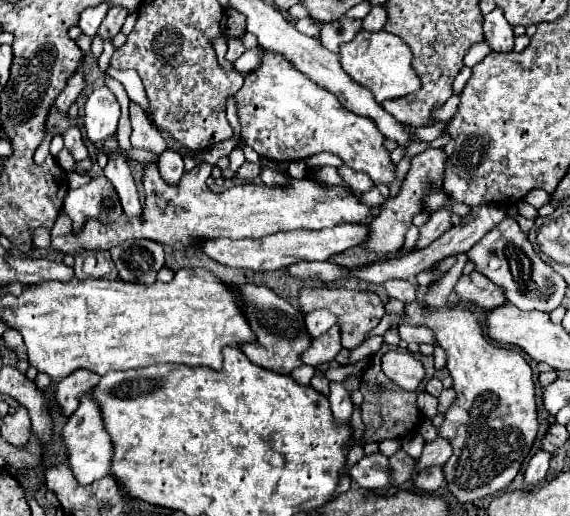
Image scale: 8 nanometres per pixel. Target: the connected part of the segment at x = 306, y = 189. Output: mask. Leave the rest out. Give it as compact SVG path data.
M145 163L143 165L143 189L145 189L145 209L141 219L127 221L119 219L117 223L101 223L95 219L87 219L85 229L79 235L63 235L63 237L53 237L51 247L61 251L61 253L75 253L77 249L111 249L115 245L121 245L127 239L155 239L163 245L173 245L175 249L181 249L183 245L195 245L201 239L217 239L217 237L227 237L227 239L245 239L245 237L267 237L279 231L299 231L299 229L325 229L325 227L335 227L343 221L361 221L361 223L371 223L373 221L373 207L365 205L359 195L355 195L351 189L343 185L319 185L311 177L305 179L293 179L289 177L289 183L285 187L265 187L263 183L245 183L241 187L231 187L223 193L215 193L207 187L206 180L211 176L214 165L201 163L195 165L191 171L185 171L181 177L181 183L177 187L169 187L165 179L161 179L157 163Z

